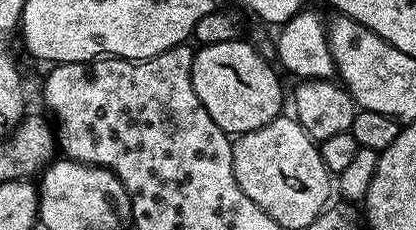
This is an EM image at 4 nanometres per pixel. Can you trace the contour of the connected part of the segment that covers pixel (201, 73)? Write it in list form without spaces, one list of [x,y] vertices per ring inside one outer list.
[[[235,38],[201,45],[190,73],[192,86],[212,122],[224,133],[241,134],[272,122],[283,111],[282,80],[275,68],[252,45]]]

